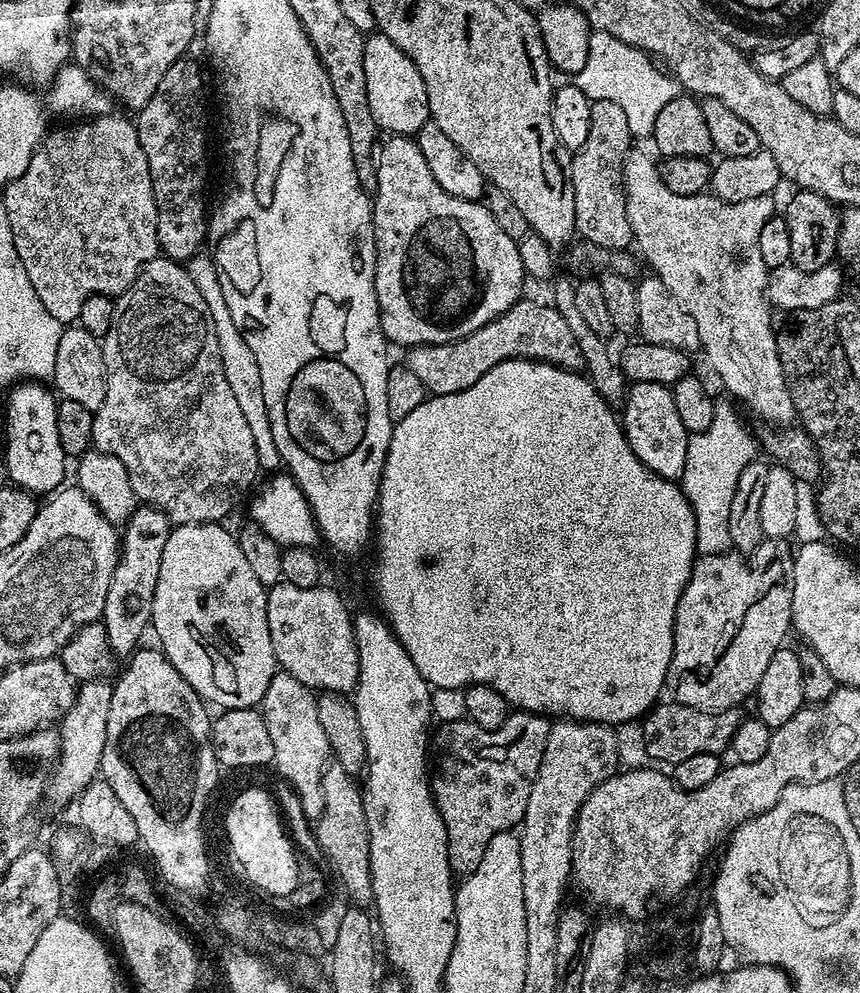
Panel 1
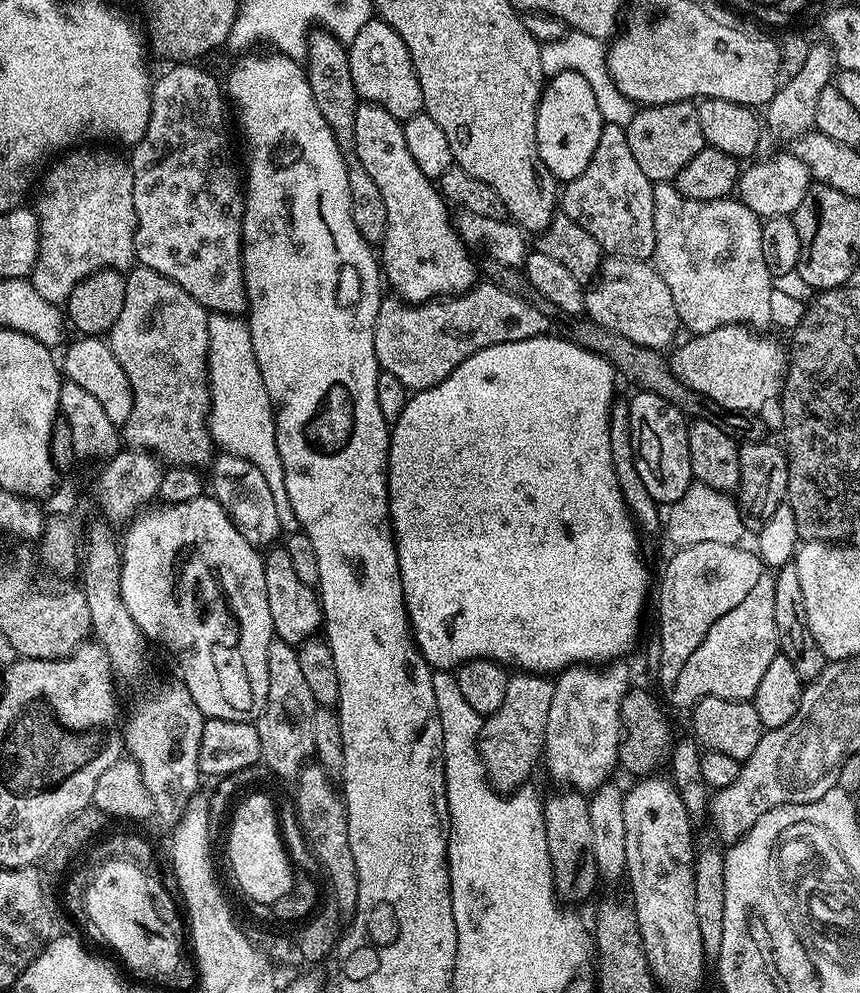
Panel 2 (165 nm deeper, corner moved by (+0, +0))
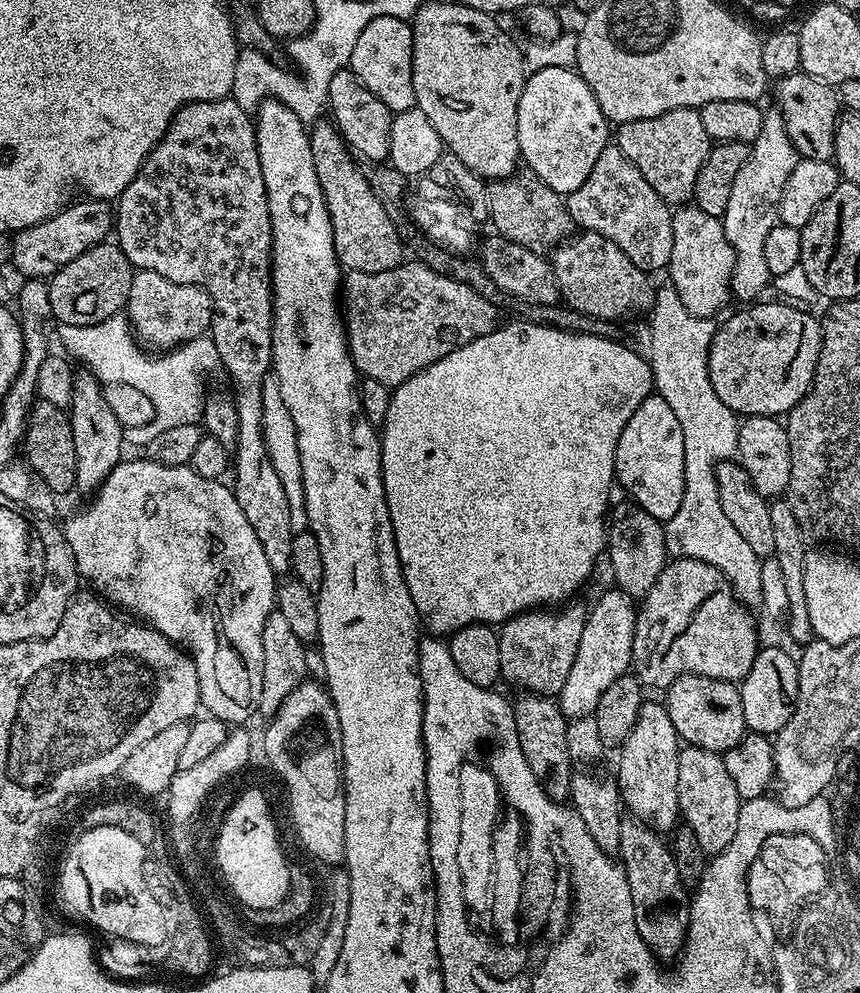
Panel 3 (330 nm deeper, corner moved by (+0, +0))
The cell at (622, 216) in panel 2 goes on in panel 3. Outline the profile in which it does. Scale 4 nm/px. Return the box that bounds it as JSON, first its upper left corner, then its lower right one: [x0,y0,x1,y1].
[566,148,674,273]

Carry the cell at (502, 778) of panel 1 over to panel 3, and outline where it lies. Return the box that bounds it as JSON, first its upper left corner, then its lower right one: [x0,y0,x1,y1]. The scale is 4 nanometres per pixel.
[499,602,589,698]

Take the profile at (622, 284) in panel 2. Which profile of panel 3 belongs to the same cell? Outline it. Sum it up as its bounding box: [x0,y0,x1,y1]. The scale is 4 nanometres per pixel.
[550,231,654,322]

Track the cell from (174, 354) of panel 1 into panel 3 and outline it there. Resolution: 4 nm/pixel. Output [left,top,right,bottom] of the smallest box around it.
[126,271,212,350]

